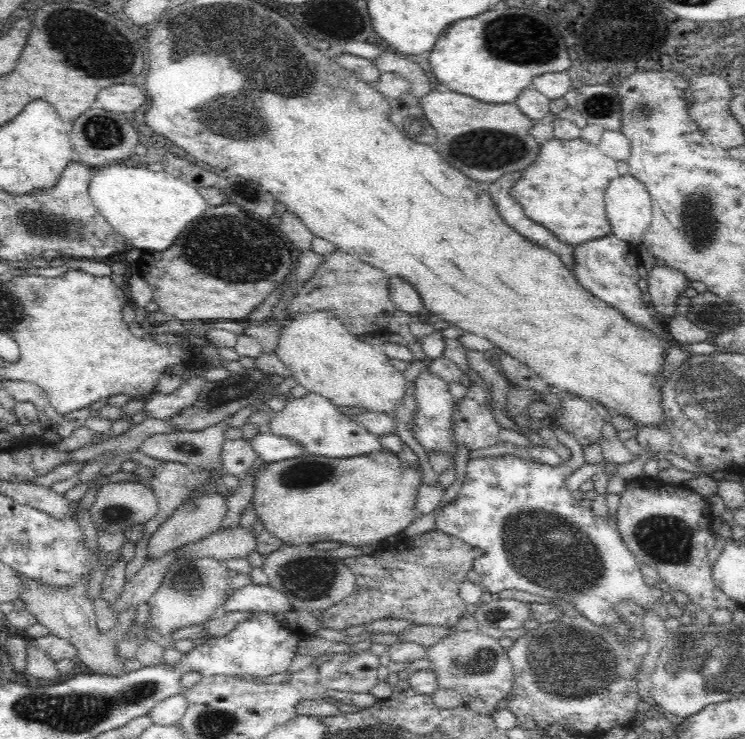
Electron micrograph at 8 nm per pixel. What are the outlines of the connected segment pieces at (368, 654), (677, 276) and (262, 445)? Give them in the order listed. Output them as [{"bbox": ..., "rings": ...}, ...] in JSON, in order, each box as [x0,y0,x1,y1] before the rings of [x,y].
[{"bbox":[318,649,380,692],"rings":[[[370,649],[336,653],[330,662],[318,665],[320,666],[320,684],[327,690],[369,692],[379,682],[380,656],[372,653]]]},{"bbox":[647,262,689,321],"rings":[[[658,262],[647,273],[647,287],[650,294],[649,305],[655,315],[663,321],[676,315],[676,298],[682,295],[689,280],[680,270]]]},{"bbox":[249,433,302,464],"rings":[[[256,433],[249,441],[256,456],[263,460],[263,464],[302,455],[300,445],[272,433]]]}]

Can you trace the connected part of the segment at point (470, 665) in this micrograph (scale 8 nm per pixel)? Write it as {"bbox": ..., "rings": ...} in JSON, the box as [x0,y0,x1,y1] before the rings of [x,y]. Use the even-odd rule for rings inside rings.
{"bbox":[427,630,514,713],"rings":[[[458,630],[443,638],[440,642],[427,647],[427,657],[430,658],[430,671],[436,673],[440,688],[456,690],[462,695],[463,705],[474,713],[490,713],[505,697],[509,697],[514,688],[513,667],[511,666],[507,650],[499,643],[499,639],[486,635],[484,630]]]}

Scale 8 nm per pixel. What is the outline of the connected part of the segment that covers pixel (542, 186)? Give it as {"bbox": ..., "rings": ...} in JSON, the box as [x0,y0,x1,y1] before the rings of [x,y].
{"bbox":[510,137,620,247],"rings":[[[581,137],[544,140],[538,158],[520,170],[522,176],[512,186],[510,195],[522,205],[524,215],[544,226],[565,244],[576,247],[590,239],[611,235],[612,230],[605,212],[605,191],[620,176],[617,160],[605,155],[599,145]]]}

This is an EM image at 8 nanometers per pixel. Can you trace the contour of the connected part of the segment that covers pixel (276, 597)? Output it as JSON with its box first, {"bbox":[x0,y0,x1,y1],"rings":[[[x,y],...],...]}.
{"bbox":[223,584,294,613],"rings":[[[247,584],[236,589],[224,603],[223,610],[283,613],[294,610],[288,597],[269,584]]]}

